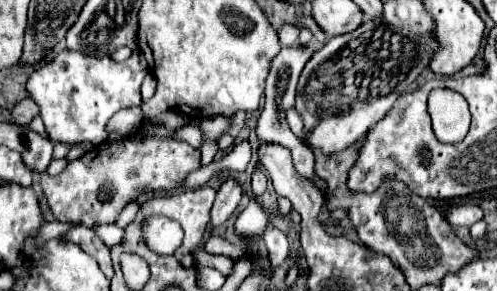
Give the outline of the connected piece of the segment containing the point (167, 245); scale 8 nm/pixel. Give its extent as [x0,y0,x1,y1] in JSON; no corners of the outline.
[143,217,184,255]

